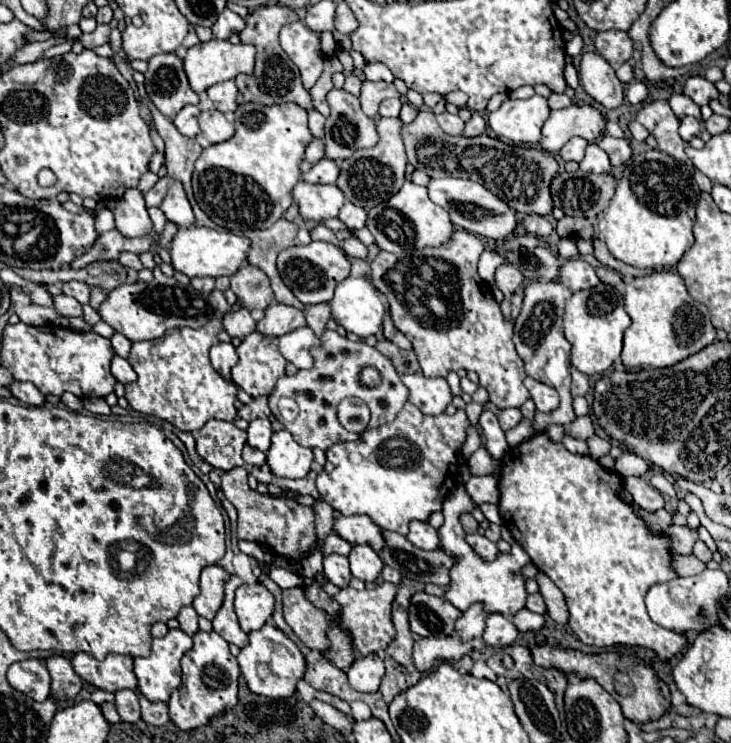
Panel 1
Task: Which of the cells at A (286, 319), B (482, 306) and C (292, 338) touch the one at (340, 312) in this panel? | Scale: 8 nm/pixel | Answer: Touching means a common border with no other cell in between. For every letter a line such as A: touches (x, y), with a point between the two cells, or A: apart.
A: apart
B: touches (380, 294)
C: apart

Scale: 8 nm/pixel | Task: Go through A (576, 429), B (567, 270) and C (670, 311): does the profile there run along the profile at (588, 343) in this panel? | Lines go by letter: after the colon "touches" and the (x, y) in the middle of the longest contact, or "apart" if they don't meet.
A: apart
B: touches (587, 288)
C: touches (626, 327)

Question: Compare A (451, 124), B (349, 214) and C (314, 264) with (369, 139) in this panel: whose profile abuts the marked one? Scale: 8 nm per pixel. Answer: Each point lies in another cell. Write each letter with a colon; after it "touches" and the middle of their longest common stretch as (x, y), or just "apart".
A: apart
B: apart
C: apart

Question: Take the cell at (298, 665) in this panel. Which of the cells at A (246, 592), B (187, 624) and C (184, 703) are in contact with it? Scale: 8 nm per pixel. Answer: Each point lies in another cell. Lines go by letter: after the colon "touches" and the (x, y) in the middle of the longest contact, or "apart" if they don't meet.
A: touches (260, 627)
B: apart
C: touches (238, 666)

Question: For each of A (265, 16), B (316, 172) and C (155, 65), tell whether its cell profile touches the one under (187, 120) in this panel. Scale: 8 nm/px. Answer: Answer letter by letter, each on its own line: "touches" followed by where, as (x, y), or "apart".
A: apart
B: apart
C: touches (183, 107)

